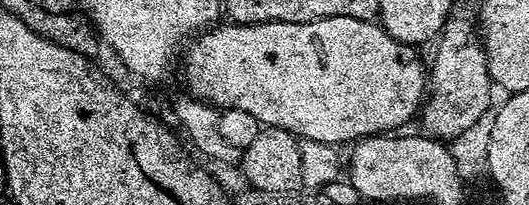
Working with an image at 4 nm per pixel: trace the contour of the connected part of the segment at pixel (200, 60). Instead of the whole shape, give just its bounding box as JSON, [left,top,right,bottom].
[182,16,428,146]

